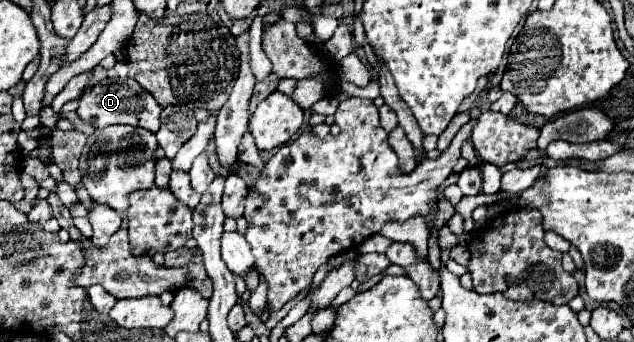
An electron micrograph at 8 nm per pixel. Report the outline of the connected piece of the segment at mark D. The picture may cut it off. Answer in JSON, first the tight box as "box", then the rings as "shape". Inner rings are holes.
{"box":[77,77,161,133],"shape":[[[107,77],[97,85],[89,87],[79,97],[79,109],[77,109],[77,115],[97,129],[123,123],[123,125],[137,125],[153,133],[159,129],[159,113],[161,105],[135,79],[125,79],[121,83],[117,77]]]}

